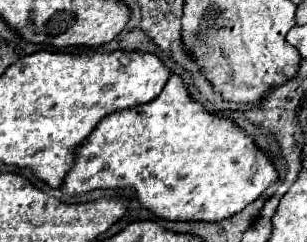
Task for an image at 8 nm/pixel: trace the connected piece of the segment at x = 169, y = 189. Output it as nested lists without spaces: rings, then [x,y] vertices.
[[[173,74],[155,100],[139,108],[117,110],[97,124],[85,144],[77,150],[75,166],[65,176],[61,190],[67,196],[77,196],[97,188],[131,186],[135,188],[139,202],[159,218],[207,222],[229,218],[255,202],[279,178],[273,156],[267,150],[261,150],[251,134],[237,128],[239,126],[229,116],[207,112],[207,108],[195,104],[195,100],[189,98],[183,78]]]

